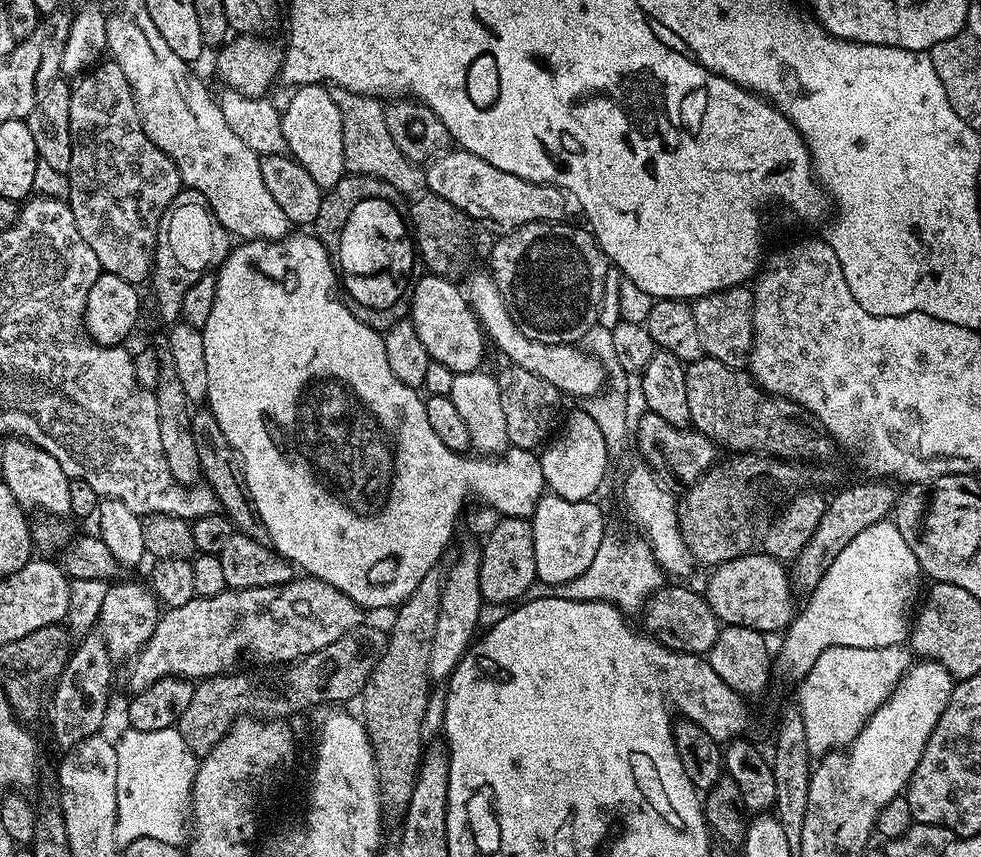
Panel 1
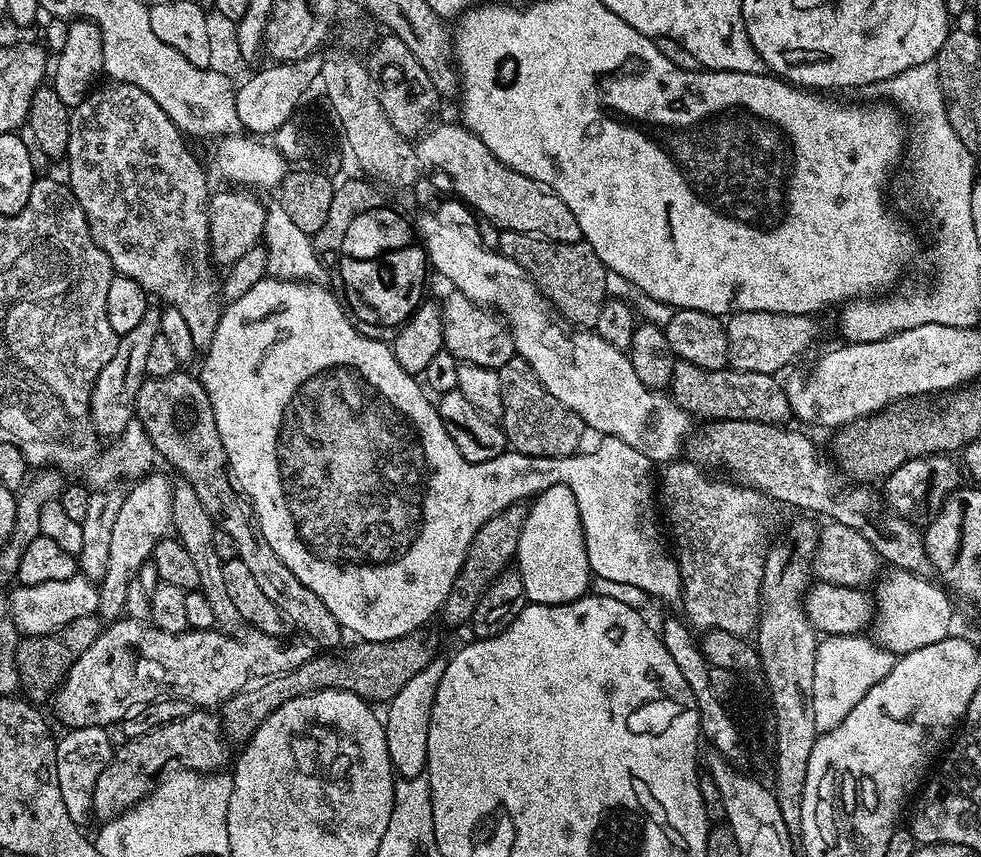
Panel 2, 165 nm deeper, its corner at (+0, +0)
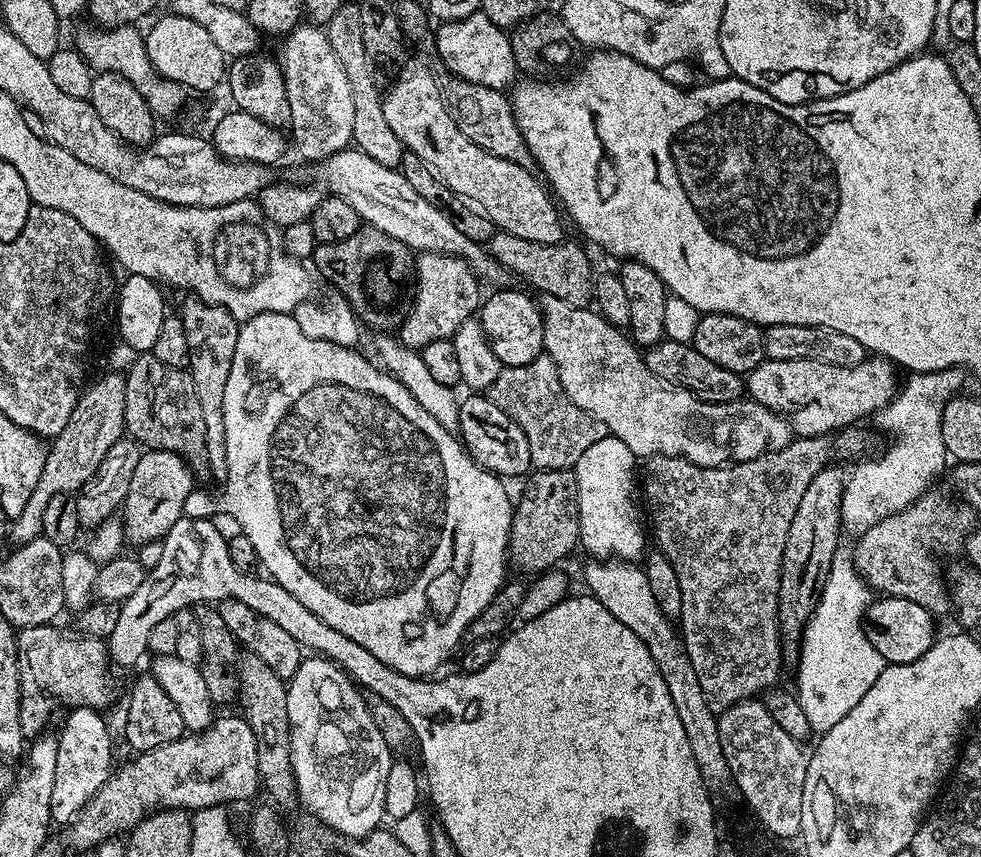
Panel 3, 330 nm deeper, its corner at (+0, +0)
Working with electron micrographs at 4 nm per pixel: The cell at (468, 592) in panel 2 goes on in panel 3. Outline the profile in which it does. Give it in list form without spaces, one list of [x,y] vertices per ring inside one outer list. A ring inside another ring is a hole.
[[[567,468],[536,470],[527,480],[524,493],[520,500],[518,496],[514,504],[512,532],[508,536],[508,555],[515,571],[517,568],[520,572],[541,574],[558,565],[556,563],[567,552],[574,551],[581,543],[580,495],[575,471]]]

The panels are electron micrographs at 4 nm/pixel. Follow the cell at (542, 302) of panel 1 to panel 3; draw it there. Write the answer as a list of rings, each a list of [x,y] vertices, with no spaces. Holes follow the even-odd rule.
[[[493,231],[493,236],[489,235],[486,240],[488,253],[495,258],[500,265],[507,270],[509,274],[516,272],[528,284],[533,284],[537,288],[537,293],[554,298],[562,298],[562,302],[570,302],[570,306],[579,308],[589,307],[593,303],[592,285],[594,283],[594,267],[588,261],[585,249],[579,244],[568,244],[561,242],[559,244],[539,244],[530,242],[526,238],[518,238],[509,232]]]

